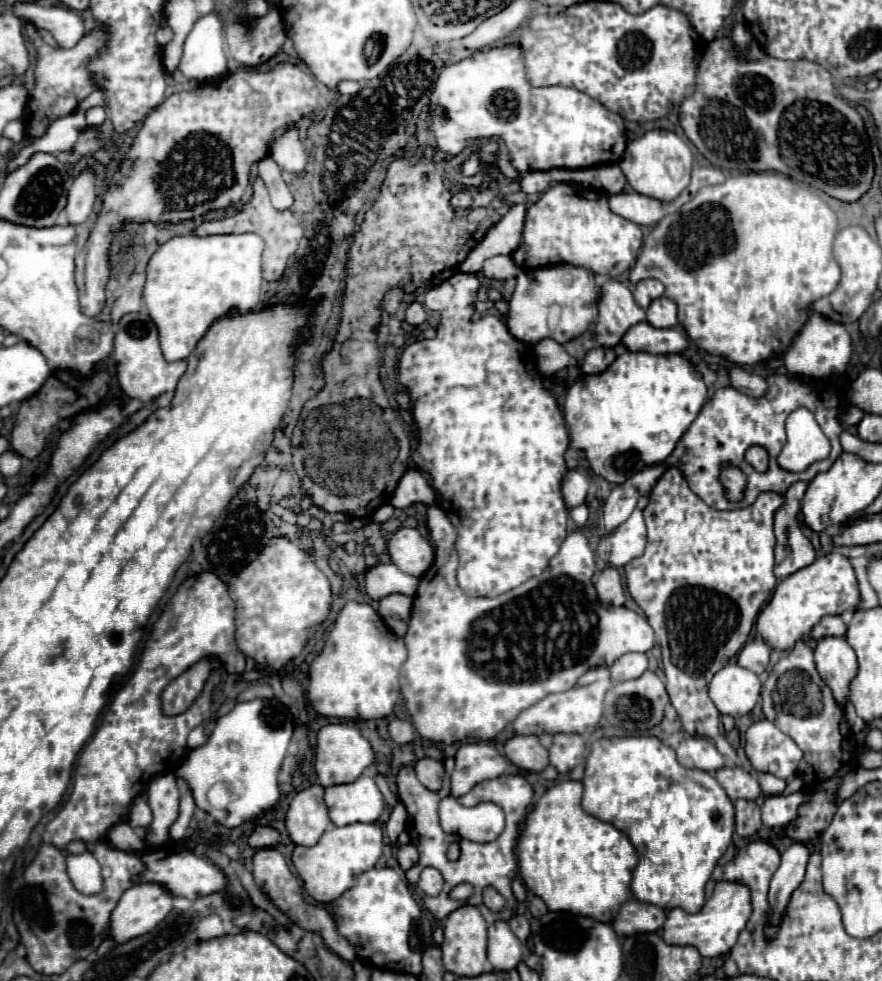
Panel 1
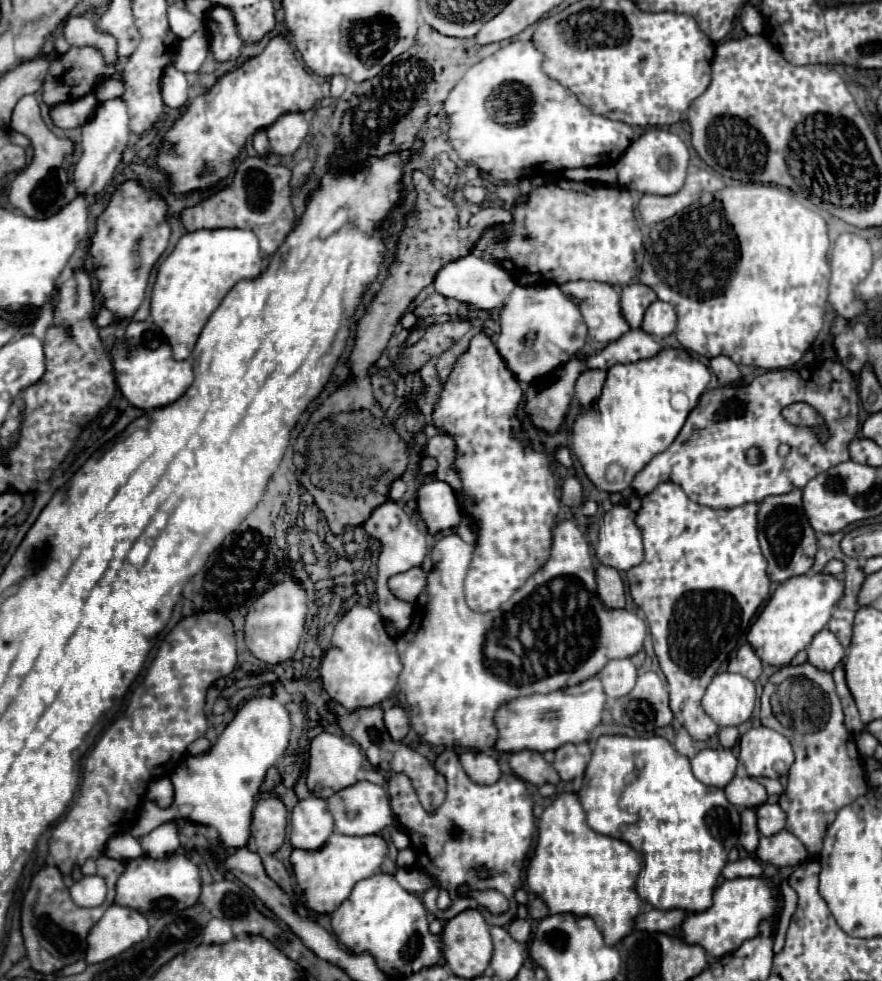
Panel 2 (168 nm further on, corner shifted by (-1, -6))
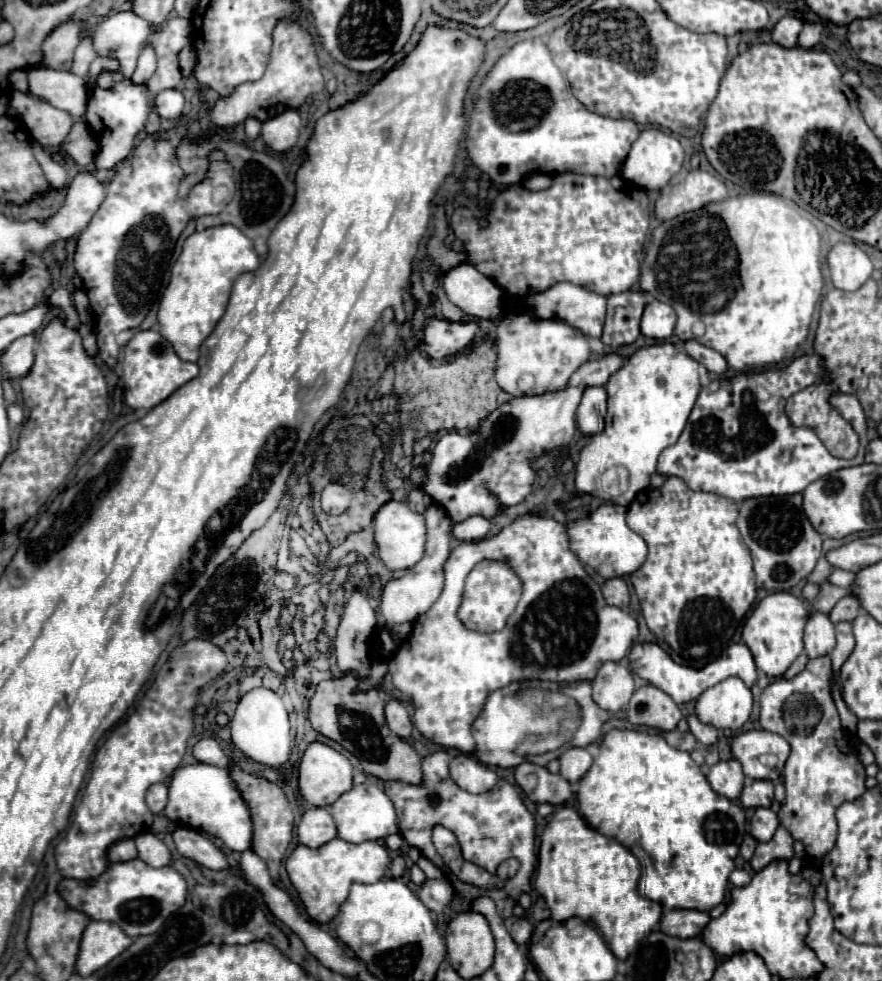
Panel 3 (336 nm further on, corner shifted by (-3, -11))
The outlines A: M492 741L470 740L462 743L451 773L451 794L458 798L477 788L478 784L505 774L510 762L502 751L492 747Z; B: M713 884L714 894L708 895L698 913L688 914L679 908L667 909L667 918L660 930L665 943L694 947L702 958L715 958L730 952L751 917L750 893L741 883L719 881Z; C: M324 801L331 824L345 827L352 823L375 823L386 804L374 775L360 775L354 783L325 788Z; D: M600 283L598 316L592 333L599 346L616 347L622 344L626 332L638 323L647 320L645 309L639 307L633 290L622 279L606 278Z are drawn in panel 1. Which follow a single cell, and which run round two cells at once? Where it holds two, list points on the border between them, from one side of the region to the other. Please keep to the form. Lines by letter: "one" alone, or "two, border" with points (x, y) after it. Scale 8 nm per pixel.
A: one
B: one
C: one
D: one

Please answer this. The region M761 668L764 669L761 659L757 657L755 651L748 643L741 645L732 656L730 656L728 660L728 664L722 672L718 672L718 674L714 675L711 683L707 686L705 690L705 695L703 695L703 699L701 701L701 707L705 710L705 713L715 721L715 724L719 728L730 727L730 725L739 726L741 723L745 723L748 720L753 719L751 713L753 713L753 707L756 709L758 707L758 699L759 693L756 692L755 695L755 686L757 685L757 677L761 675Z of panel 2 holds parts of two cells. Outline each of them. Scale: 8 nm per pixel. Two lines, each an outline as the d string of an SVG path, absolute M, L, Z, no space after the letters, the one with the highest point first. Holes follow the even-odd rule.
M748 643L741 645L728 660L725 667L730 673L738 673L749 681L757 683L757 677L761 675L761 668L764 669L761 659Z
M723 669L722 672L714 675L711 683L707 686L701 707L719 728L730 727L730 725L739 726L741 723L753 719L753 716L751 716L753 707L755 707L756 713L759 693L757 691L755 695L755 686L758 686L757 683L749 681L738 673L730 673Z

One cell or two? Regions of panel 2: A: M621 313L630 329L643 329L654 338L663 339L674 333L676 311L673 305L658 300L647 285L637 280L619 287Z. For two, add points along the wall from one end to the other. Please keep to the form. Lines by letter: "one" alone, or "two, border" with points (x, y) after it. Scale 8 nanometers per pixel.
A: two, border (657, 300), (644, 311), (640, 328)

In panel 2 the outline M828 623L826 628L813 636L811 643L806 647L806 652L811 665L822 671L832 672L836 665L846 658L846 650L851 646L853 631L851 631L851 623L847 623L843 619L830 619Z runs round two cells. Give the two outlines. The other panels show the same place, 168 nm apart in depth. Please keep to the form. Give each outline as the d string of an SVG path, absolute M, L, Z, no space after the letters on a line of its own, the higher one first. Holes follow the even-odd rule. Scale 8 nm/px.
M830 619L828 623L829 625L827 625L826 628L829 628L829 630L838 637L842 647L848 650L849 646L851 646L853 633L853 631L851 631L851 623L847 623L847 621L843 621L843 619Z
M823 628L813 636L806 647L808 662L825 672L832 672L846 658L846 650L829 628Z

